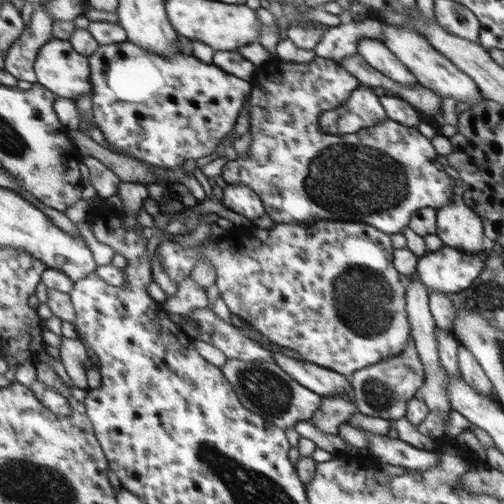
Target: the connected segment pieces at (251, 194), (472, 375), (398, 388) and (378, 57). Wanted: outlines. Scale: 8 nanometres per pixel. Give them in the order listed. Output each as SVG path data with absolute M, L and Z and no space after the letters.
M228 184L224 191L223 203L228 209L246 216L252 222L266 214L267 206L265 202L250 186L246 186L246 184L240 184L240 186Z
M462 344L458 347L457 355L461 378L474 387L475 390L478 390L480 394L498 398L492 381L486 376L476 357Z
M415 341L410 342L399 355L379 362L379 364L372 364L367 368L357 370L352 378L355 386L357 410L362 415L376 418L384 417L390 421L398 420L405 416L408 401L419 394L424 381L425 372L419 359Z
M363 38L358 43L357 54L360 54L362 59L372 68L404 87L414 87L419 84L406 65L402 64L382 41Z

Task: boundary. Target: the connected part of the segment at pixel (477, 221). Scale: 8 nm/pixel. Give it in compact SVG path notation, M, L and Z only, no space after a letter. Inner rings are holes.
M464 198L436 211L437 235L445 246L477 254L483 250L482 238L486 235L483 220L470 206L464 206L462 202Z

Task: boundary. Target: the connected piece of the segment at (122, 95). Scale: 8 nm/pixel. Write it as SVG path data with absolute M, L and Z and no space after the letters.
M130 41L102 45L90 60L93 70L92 82L94 83L92 112L98 128L102 130L107 141L115 148L124 150L128 155L133 155L148 164L166 168L167 170L183 167L186 164L186 160L190 160L190 158L197 160L198 158L204 158L204 156L210 156L210 154L216 154L216 150L223 143L224 138L236 128L236 124L240 120L240 114L242 114L242 110L246 106L246 100L250 100L250 96L253 93L252 82L248 82L248 80L239 78L234 74L229 74L222 67L216 66L215 64L204 63L194 55L186 56L182 53L178 55L160 55L148 51L148 48L144 50L144 47Z

